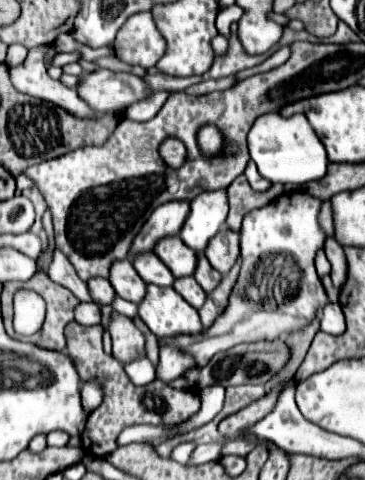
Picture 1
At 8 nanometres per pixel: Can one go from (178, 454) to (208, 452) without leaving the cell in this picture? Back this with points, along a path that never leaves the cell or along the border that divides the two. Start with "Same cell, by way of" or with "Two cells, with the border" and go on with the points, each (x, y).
Two cells, with the border (188, 465), (191, 453), (194, 451), (195, 445)

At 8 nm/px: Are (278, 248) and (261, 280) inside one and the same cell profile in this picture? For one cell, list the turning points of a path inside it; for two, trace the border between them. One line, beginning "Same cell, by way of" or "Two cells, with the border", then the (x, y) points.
Same cell, by way of (264, 258)

